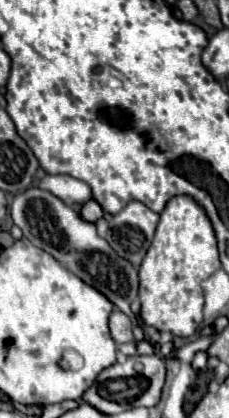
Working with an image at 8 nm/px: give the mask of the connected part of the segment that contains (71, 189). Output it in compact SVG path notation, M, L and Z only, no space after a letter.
M46 174L40 180L40 188L54 194L68 206L82 206L92 198L92 190L86 182L70 178L70 176L50 176Z

